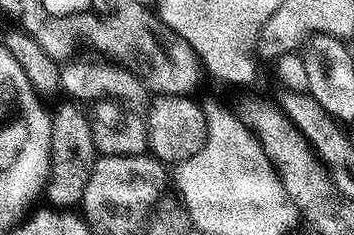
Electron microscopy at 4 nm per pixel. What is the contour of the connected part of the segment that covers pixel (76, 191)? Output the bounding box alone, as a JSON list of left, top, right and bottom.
[44,101,100,209]

